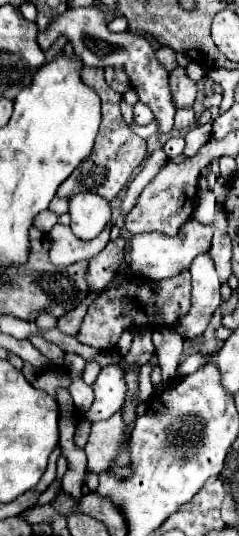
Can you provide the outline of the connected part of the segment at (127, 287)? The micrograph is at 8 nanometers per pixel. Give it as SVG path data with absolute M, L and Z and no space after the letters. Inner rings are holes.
M190 272L180 276L160 280L160 290L152 292L148 282L138 278L126 278L120 288L106 290L100 294L84 316L84 322L78 332L78 340L96 350L112 350L124 328L130 326L174 326L190 310Z

